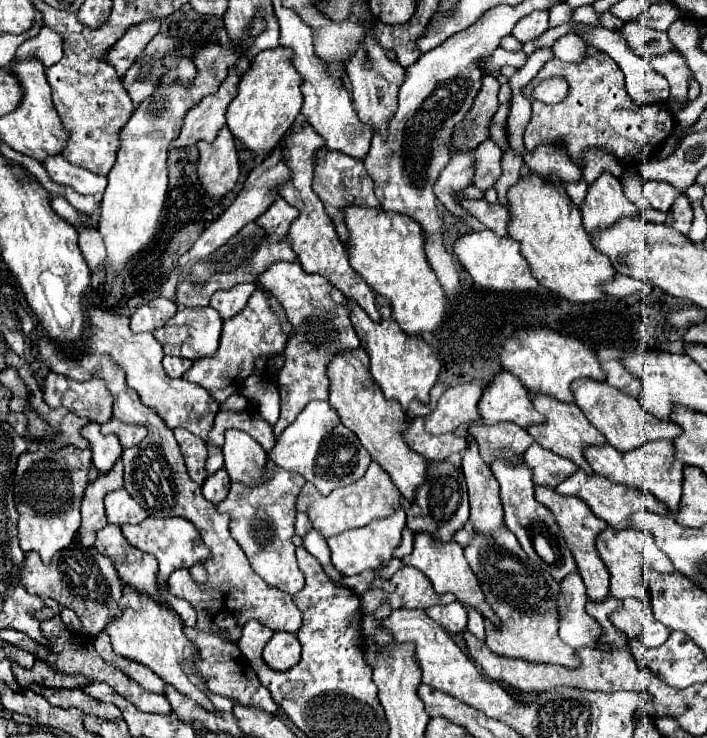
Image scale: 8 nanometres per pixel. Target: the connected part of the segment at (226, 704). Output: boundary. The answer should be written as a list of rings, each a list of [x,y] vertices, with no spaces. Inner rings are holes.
[[[205,688],[205,692],[207,692],[207,695],[211,698],[211,702],[213,702],[213,706],[215,706],[217,710],[221,710],[221,712],[231,712],[231,710],[233,710],[233,700],[223,698],[223,696],[215,696],[215,694],[207,688]]]

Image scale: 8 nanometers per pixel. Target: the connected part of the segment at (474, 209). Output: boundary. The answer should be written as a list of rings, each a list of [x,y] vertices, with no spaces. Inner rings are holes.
[[[457,194],[459,202],[479,220],[485,224],[485,228],[493,230],[499,236],[507,236],[509,226],[509,210],[501,204],[489,204],[487,200],[465,200],[461,194]]]

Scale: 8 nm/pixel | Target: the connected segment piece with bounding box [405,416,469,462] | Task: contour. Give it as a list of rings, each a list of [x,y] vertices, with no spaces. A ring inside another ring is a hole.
[[[417,416],[409,422],[409,428],[405,432],[407,444],[421,456],[425,456],[429,462],[441,462],[449,458],[455,452],[465,452],[469,446],[467,438],[459,438],[453,432],[433,436],[425,430],[423,418]]]

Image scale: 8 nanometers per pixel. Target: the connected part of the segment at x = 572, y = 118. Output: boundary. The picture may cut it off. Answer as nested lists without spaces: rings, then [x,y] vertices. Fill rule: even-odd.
[[[597,52],[595,56],[587,56],[577,64],[561,62],[557,58],[545,62],[541,72],[529,82],[523,90],[523,96],[531,100],[533,116],[525,128],[525,150],[533,152],[541,144],[559,144],[567,150],[571,160],[581,166],[583,152],[589,148],[601,148],[613,154],[621,162],[631,162],[641,154],[651,154],[657,142],[663,142],[671,136],[675,128],[675,120],[671,114],[671,106],[667,102],[655,106],[637,106],[625,89],[624,74],[621,68],[605,54]],[[547,78],[563,78],[569,84],[569,94],[559,104],[545,104],[533,100],[533,88]]]

